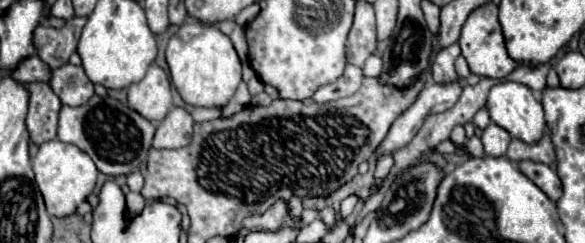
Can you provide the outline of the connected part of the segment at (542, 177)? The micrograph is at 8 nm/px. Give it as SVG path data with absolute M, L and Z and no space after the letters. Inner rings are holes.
M520 161L518 169L526 175L532 177L532 181L536 181L536 185L540 185L540 189L544 189L544 193L552 199L558 201L562 195L562 185L560 179L556 175L556 171L550 165L540 165L536 161Z

